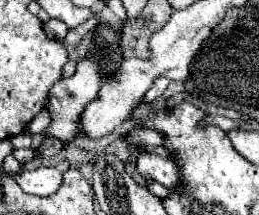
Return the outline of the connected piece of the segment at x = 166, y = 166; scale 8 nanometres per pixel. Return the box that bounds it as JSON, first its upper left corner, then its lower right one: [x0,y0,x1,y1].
[138,152,182,188]

